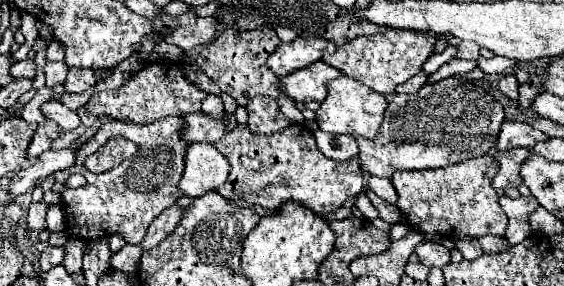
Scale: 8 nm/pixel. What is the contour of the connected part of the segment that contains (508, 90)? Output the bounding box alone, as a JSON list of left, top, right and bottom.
[499,73,519,99]

